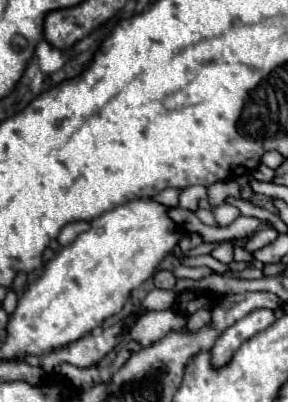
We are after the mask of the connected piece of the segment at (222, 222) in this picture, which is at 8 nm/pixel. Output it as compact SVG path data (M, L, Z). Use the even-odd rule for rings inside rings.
M223 204L223 206L215 208L215 212L213 212L213 216L215 216L215 220L217 220L219 226L229 226L239 214L241 212L235 206L231 206L231 204Z

